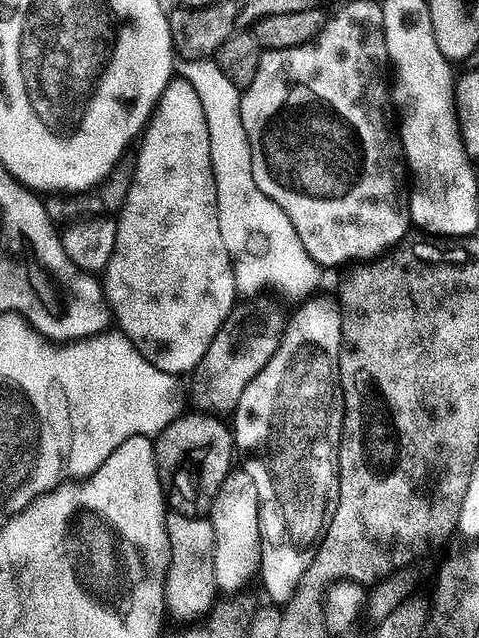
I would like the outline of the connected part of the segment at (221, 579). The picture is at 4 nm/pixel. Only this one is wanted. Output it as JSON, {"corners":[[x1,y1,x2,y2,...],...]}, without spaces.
{"corners":[[231,469,229,476,220,484,216,496,209,503,208,517,214,533,214,571,216,584,224,595,242,590,250,581,259,577,260,524,258,523,258,486,246,470]]}

